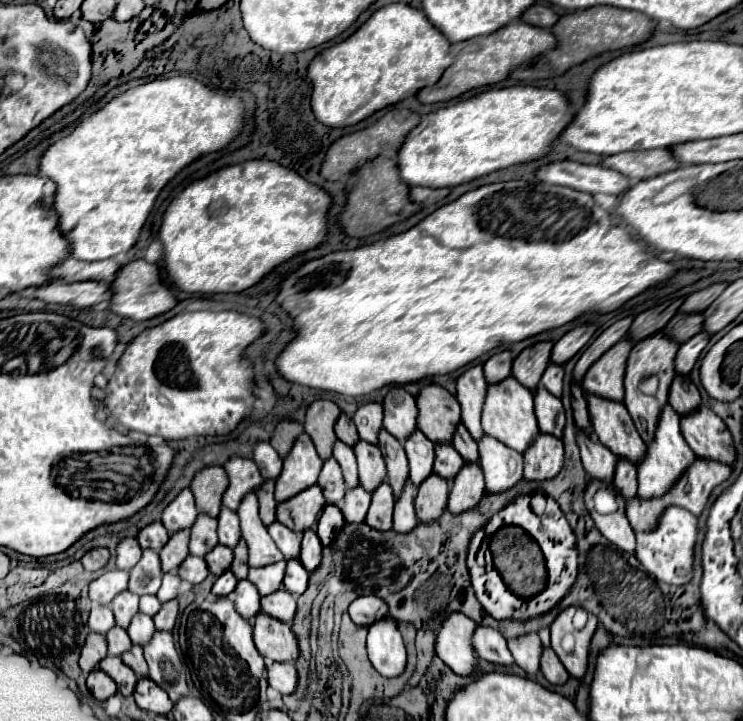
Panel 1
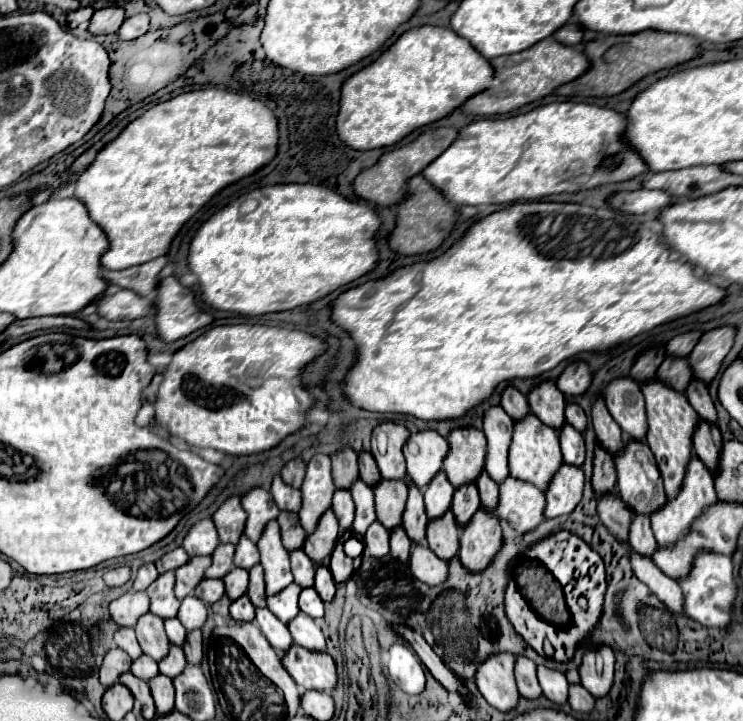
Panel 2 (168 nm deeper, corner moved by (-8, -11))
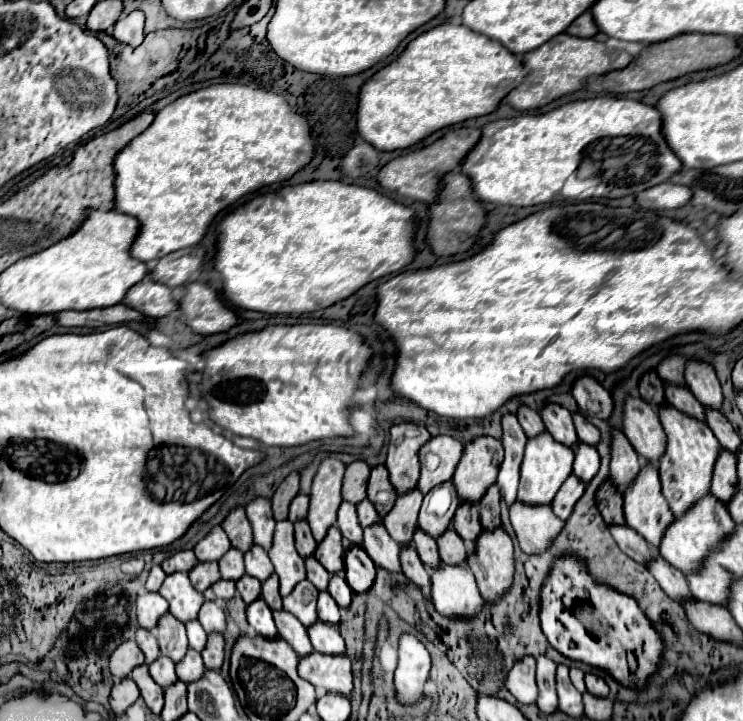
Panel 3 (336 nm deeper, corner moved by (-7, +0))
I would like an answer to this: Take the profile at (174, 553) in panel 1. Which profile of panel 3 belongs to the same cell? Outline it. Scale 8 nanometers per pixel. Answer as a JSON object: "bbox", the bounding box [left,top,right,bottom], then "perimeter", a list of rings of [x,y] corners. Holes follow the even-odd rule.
{"bbox":[188,562,220,592],"perimeter":[[[198,562],[196,568],[192,568],[188,572],[188,578],[198,592],[204,592],[204,588],[208,588],[208,584],[212,584],[220,578],[218,564],[216,562]]]}

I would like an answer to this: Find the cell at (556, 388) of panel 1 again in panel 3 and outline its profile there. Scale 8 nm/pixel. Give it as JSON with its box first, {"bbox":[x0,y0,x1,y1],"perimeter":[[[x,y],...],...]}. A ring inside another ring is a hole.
{"bbox":[572,412,600,446],"perimeter":[[[574,412],[572,418],[574,418],[574,426],[576,426],[576,432],[578,432],[578,438],[580,438],[582,442],[586,442],[586,444],[596,446],[598,440],[600,440],[598,428],[588,422],[588,418],[586,418],[584,412]]]}

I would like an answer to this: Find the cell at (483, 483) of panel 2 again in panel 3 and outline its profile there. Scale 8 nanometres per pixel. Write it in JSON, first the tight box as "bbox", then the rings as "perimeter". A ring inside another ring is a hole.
{"bbox":[478,484,500,528],"perimeter":[[[492,484],[482,496],[482,500],[478,502],[478,512],[480,512],[480,520],[484,528],[496,528],[496,524],[500,524],[498,504],[500,504],[500,488],[498,484]]]}

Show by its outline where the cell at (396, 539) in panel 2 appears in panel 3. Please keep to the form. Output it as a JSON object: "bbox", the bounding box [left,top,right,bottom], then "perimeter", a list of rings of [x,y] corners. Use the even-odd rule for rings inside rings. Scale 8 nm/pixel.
{"bbox":[400,544,428,596],"perimeter":[[[402,544],[400,546],[400,564],[402,564],[402,572],[414,582],[420,584],[424,596],[428,596],[428,572],[422,564],[422,560],[416,554],[416,548],[412,544]]]}

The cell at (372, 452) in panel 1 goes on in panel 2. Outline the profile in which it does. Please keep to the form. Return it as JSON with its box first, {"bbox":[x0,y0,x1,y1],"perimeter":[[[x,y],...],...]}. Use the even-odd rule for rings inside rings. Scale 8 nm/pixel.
{"bbox":[373,479,407,531],"perimeter":[[[383,479],[373,491],[375,491],[377,521],[387,531],[401,527],[401,515],[405,511],[405,499],[407,499],[407,481]]]}

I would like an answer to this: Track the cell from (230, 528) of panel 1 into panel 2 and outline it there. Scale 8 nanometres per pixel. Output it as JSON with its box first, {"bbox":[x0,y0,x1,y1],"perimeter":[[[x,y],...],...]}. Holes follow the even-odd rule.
{"bbox":[235,535,259,571],"perimeter":[[[241,535],[239,545],[235,547],[235,567],[249,571],[249,567],[255,567],[257,563],[259,563],[257,545],[253,541],[249,541],[245,535]]]}

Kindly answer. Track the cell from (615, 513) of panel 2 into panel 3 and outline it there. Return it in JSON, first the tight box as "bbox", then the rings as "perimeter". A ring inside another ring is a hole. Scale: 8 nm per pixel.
{"bbox":[608,524,648,564],"perimeter":[[[610,524],[608,528],[620,550],[634,558],[636,562],[644,564],[644,556],[648,556],[648,542],[628,524]]]}

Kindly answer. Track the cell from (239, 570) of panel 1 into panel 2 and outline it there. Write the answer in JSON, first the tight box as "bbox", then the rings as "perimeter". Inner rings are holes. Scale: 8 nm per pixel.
{"bbox":[249,565,265,607],"perimeter":[[[255,565],[251,571],[249,571],[249,599],[255,607],[265,607],[265,579],[263,579],[263,567],[261,565]]]}

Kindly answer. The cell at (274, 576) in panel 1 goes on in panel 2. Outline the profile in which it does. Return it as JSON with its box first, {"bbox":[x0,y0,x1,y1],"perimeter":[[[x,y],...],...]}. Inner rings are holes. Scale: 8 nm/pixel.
{"bbox":[267,583,301,623],"perimeter":[[[291,583],[281,593],[267,597],[267,609],[275,617],[279,617],[283,623],[291,623],[301,613],[301,609],[297,605],[299,593],[301,593],[301,587],[297,587],[297,583]]]}

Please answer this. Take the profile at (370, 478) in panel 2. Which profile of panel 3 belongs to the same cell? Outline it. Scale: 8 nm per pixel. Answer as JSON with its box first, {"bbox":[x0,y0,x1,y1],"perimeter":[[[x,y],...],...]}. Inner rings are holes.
{"bbox":[368,466,394,502],"perimeter":[[[374,466],[372,472],[370,472],[370,480],[368,480],[368,498],[372,502],[376,502],[376,494],[378,492],[394,492],[390,480],[388,480],[388,472],[386,472],[386,466]]]}

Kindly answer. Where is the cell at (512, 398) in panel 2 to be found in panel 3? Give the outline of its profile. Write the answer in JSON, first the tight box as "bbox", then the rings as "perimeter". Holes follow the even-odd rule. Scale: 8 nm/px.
{"bbox":[516,406,544,436],"perimeter":[[[520,406],[516,416],[518,416],[518,422],[524,428],[526,436],[536,436],[536,434],[540,434],[544,430],[540,414],[536,410],[532,410],[530,406]]]}

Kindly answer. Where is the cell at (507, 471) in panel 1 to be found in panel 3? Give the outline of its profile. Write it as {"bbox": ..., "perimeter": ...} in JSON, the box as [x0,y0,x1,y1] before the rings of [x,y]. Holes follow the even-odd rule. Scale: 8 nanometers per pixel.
{"bbox":[510,500,564,554],"perimeter":[[[520,500],[510,506],[510,522],[520,548],[528,554],[542,552],[564,526],[550,504],[526,504]]]}

